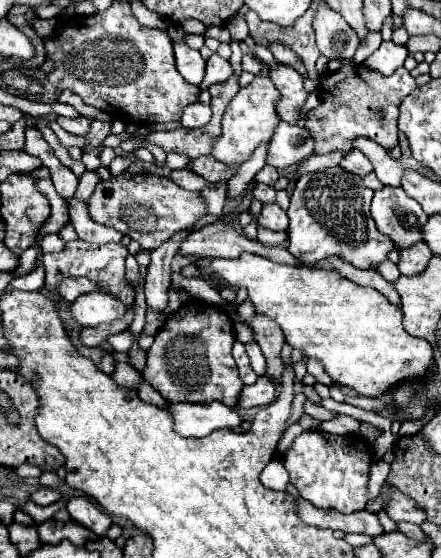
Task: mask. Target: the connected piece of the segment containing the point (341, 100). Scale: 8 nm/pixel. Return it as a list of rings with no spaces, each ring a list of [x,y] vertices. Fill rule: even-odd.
[[[341,61],[341,67],[333,73],[325,73],[319,79],[317,93],[321,95],[321,103],[307,113],[307,131],[315,135],[315,153],[325,155],[331,151],[351,151],[355,137],[363,135],[373,139],[385,149],[395,147],[397,143],[397,117],[401,101],[415,91],[417,83],[411,73],[401,67],[393,75],[385,77],[369,67],[363,67],[349,61]]]

